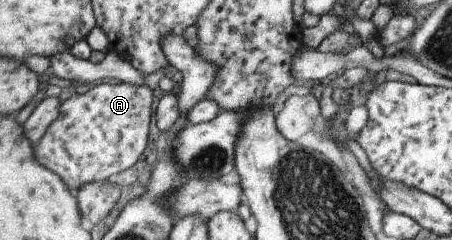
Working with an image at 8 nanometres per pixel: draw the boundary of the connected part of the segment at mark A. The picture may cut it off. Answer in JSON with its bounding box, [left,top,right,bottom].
[35,81,154,189]

